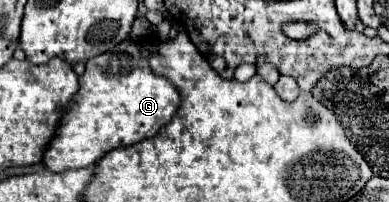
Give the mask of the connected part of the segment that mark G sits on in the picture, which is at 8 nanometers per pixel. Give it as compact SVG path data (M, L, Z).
M124 40L110 52L86 62L86 72L80 76L80 90L74 96L72 108L62 116L56 138L44 152L44 164L54 172L94 166L108 152L158 134L176 114L180 100L178 88L152 72L142 46Z

